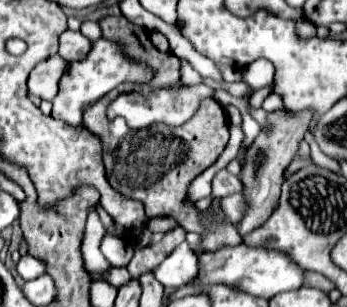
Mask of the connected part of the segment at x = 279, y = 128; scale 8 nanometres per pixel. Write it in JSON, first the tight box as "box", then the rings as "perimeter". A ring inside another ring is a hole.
{"box":[239,110,313,234],"perimeter":[[[307,110],[307,114],[303,112],[291,112],[291,114],[269,114],[269,122],[273,124],[271,132],[261,132],[255,142],[249,146],[247,154],[245,154],[245,164],[241,170],[241,180],[245,184],[245,196],[249,200],[249,212],[245,214],[241,226],[239,226],[239,234],[247,234],[253,228],[261,226],[273,212],[275,202],[279,200],[279,190],[283,184],[283,172],[289,166],[289,162],[295,158],[297,154],[297,146],[303,140],[303,134],[307,132],[307,124],[313,118],[313,114]]]}

